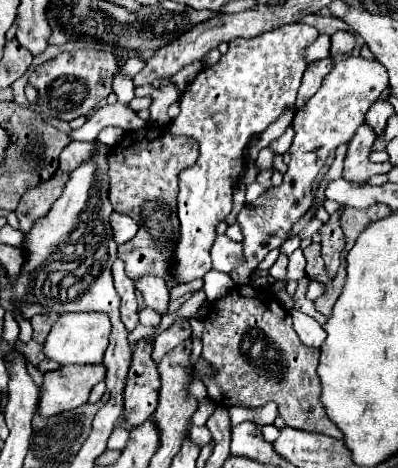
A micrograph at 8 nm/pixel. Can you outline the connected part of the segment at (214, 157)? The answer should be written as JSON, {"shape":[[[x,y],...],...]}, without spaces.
{"shape":[[[292,23],[292,25],[284,25],[282,29],[276,29],[276,31],[270,31],[270,33],[262,33],[254,39],[234,39],[228,43],[228,53],[220,57],[220,61],[212,67],[204,67],[198,77],[184,89],[182,97],[180,97],[180,115],[170,123],[170,133],[176,133],[176,135],[186,135],[186,137],[192,137],[198,141],[200,145],[200,155],[198,155],[198,161],[194,167],[188,167],[180,173],[180,195],[178,195],[178,219],[180,219],[180,237],[178,237],[178,243],[172,251],[172,267],[170,267],[170,283],[168,287],[172,285],[180,285],[180,283],[188,283],[188,281],[194,281],[198,277],[204,277],[210,269],[212,269],[212,259],[210,259],[210,247],[216,239],[216,225],[226,219],[226,215],[232,211],[232,187],[236,185],[242,169],[244,169],[244,147],[246,143],[250,141],[252,135],[256,133],[262,133],[270,123],[274,123],[286,107],[294,107],[294,97],[296,97],[296,91],[300,87],[300,81],[302,81],[302,75],[306,71],[306,63],[304,63],[304,49],[318,37],[318,29],[306,25],[306,23]]]}

